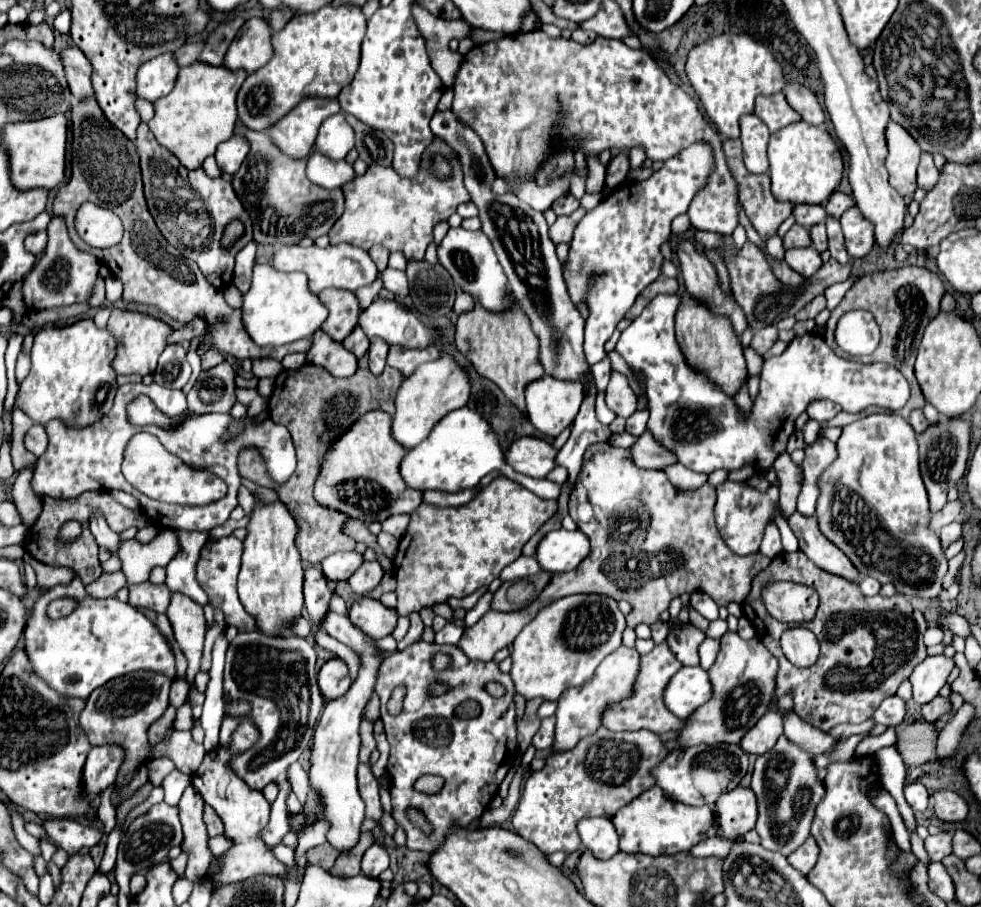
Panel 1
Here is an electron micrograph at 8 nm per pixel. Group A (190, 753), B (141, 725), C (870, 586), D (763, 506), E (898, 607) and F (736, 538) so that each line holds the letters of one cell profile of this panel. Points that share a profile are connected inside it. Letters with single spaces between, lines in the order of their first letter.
A B
C
D F
E

